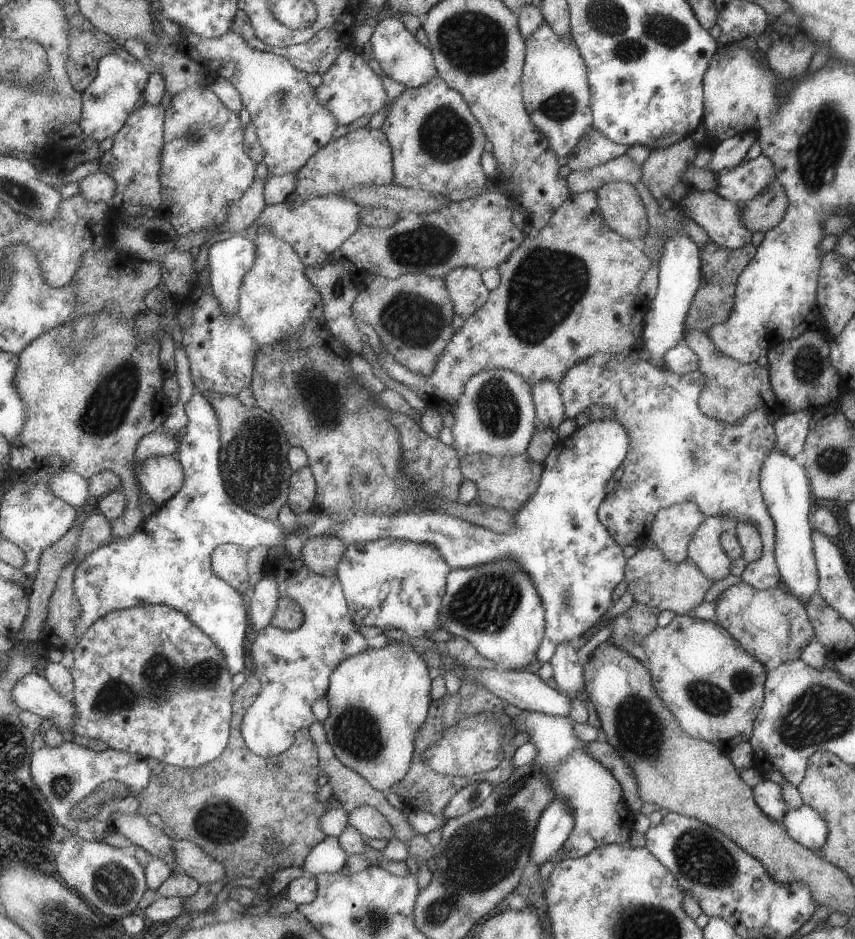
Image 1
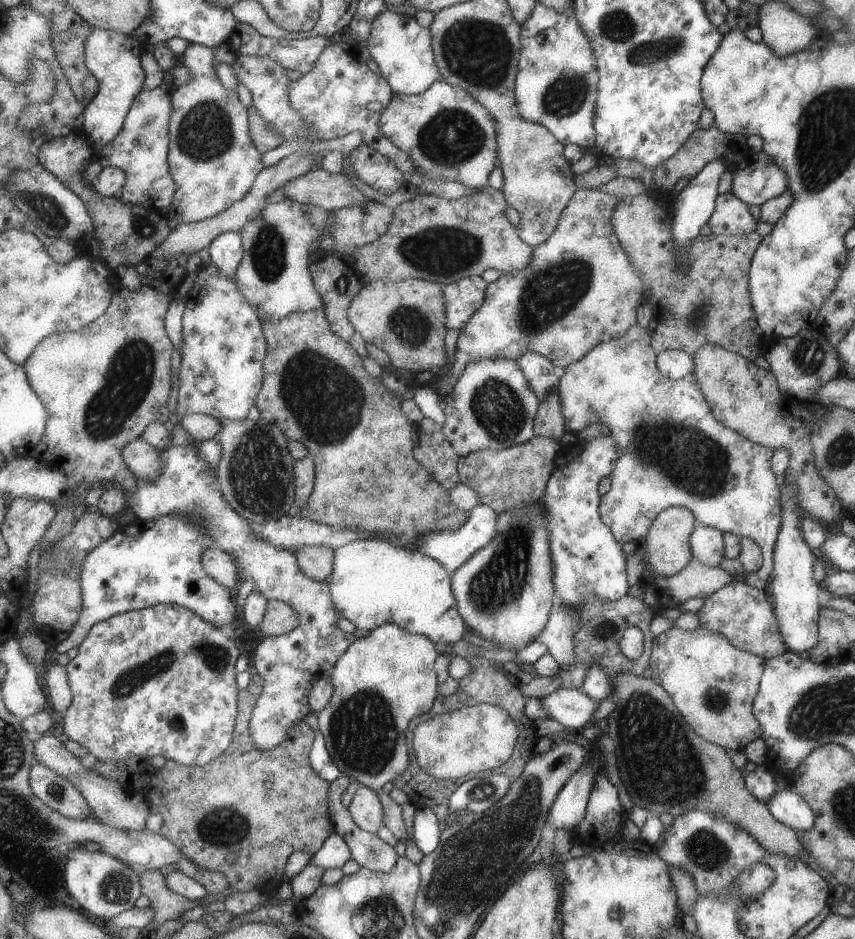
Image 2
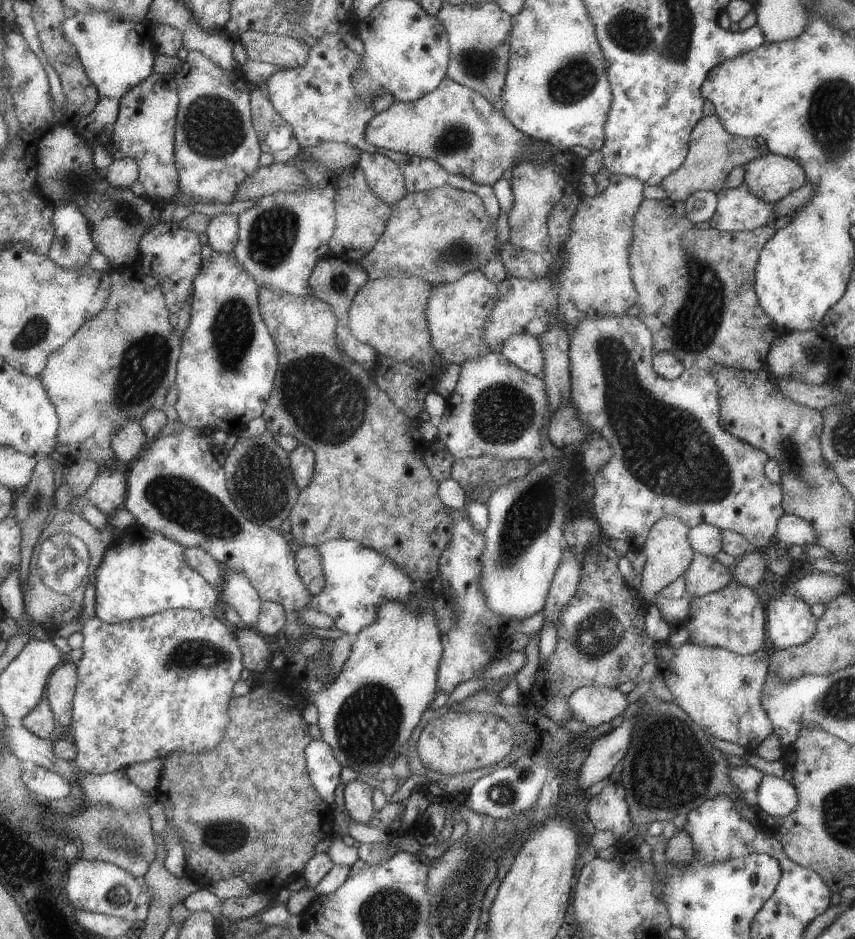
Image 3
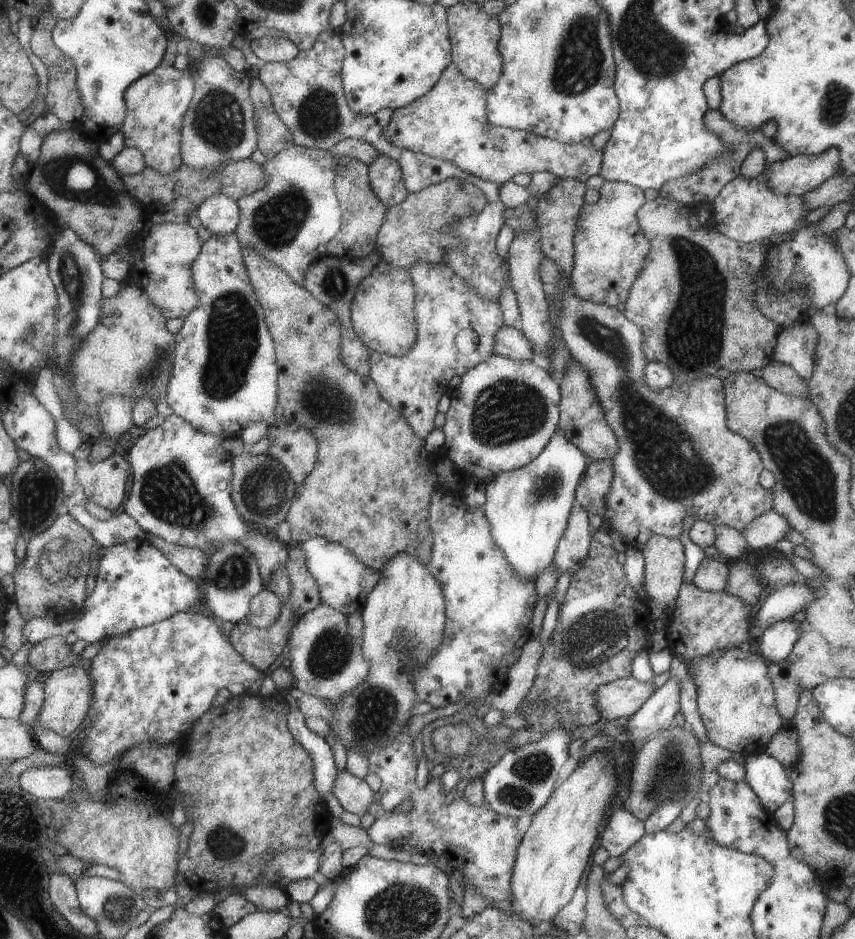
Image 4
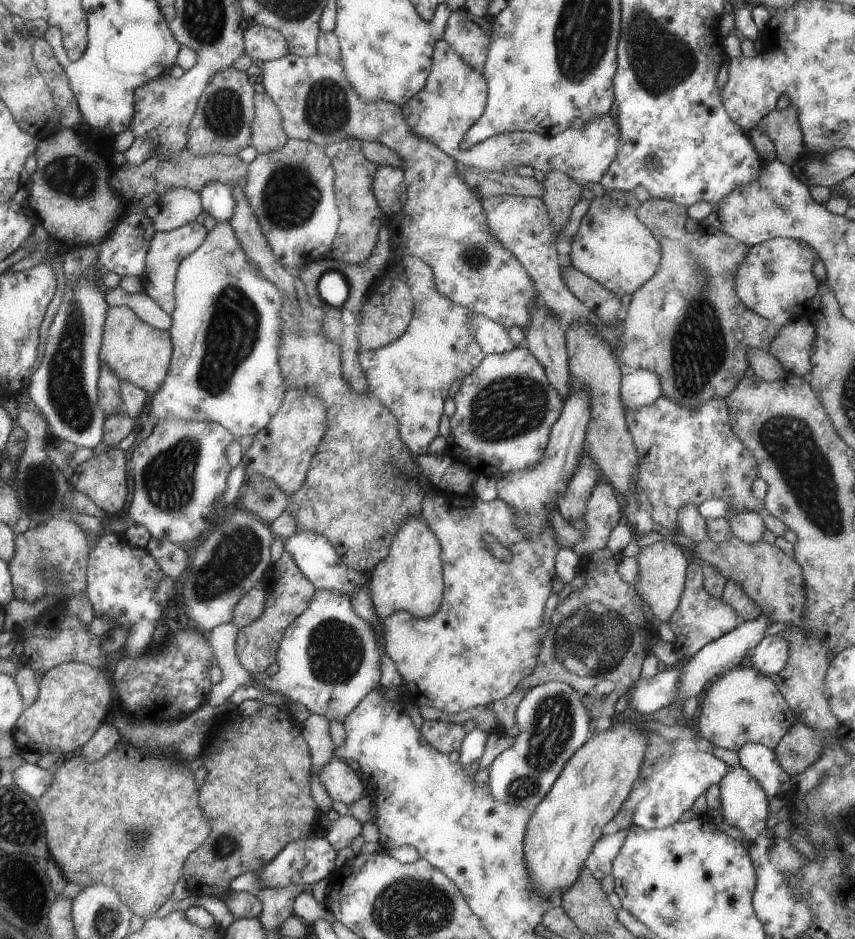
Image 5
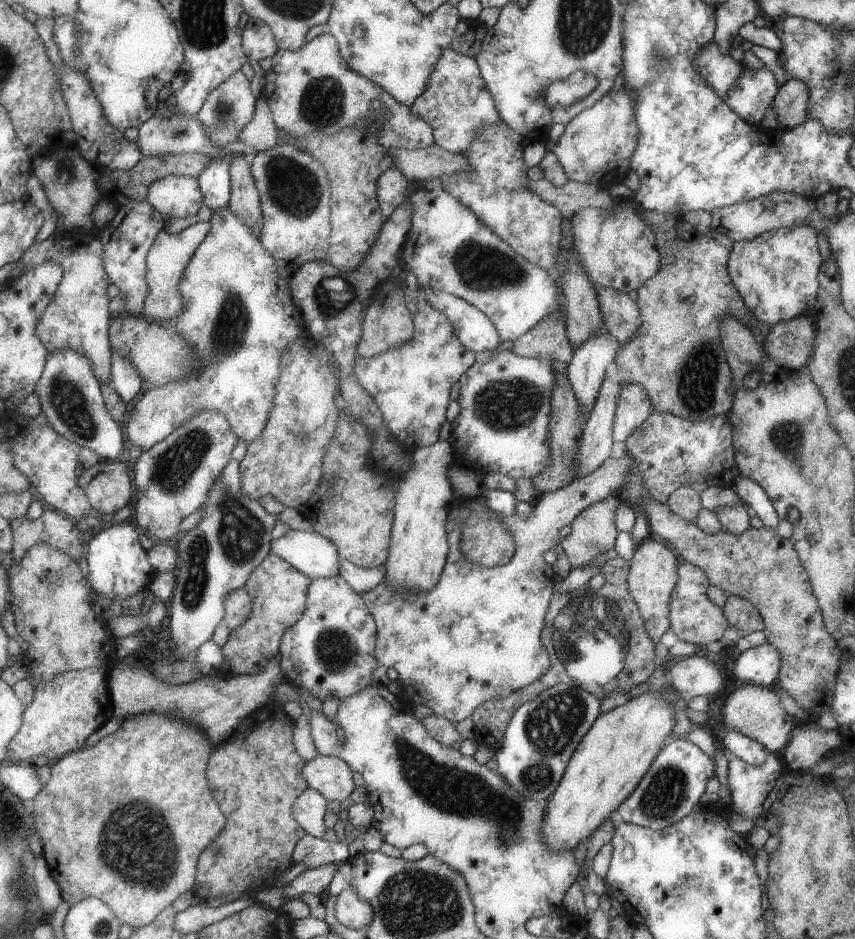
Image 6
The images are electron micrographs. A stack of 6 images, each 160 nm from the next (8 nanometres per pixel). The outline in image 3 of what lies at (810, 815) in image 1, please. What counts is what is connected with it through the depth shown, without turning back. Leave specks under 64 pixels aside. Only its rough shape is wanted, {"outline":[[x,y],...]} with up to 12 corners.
{"outline":[[763,775],[757,806],[782,820],[798,806],[793,784]]}

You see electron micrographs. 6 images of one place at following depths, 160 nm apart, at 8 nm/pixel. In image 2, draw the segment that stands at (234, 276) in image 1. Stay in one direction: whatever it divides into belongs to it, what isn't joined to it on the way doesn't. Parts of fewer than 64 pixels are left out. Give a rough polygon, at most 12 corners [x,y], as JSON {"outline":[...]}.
{"outline":[[227,231],[208,246],[211,264],[234,278],[242,257],[238,232]]}

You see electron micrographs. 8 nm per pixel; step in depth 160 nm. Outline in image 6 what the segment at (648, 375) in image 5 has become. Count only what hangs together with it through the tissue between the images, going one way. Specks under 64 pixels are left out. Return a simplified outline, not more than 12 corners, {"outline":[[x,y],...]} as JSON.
{"outline":[[641,386],[617,394],[612,441],[623,442],[649,416]]}

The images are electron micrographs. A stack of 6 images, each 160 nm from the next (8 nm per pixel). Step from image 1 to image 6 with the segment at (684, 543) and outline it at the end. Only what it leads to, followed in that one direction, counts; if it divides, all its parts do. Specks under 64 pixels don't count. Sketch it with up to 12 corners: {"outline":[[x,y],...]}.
{"outline":[[643,539],[627,590],[653,644],[671,632],[673,552]]}

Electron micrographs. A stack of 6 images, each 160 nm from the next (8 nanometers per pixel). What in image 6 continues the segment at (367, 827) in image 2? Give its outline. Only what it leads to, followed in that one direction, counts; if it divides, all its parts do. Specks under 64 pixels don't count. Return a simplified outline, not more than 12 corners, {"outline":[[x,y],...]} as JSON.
{"outline":[[331,755],[305,762],[307,786],[339,803],[353,791],[350,766]]}

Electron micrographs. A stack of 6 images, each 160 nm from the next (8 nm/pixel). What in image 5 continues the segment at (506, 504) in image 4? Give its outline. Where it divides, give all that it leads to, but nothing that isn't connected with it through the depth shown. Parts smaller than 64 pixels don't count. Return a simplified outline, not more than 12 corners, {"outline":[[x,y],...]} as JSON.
{"outline":[[591,394],[563,400],[542,463],[496,478],[497,499],[539,534],[578,469]]}

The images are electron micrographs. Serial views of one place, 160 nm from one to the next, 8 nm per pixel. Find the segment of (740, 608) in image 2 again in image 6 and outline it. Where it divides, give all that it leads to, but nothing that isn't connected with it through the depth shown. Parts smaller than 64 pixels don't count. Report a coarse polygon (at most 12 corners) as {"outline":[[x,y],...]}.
{"outline":[[679,564],[671,630],[681,641],[715,647],[729,627],[706,596],[709,578]]}

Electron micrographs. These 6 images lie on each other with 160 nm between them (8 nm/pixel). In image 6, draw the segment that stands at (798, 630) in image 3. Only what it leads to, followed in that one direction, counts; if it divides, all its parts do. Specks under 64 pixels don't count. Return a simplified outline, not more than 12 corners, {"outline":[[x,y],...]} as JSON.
{"outline":[[765,643],[734,654],[730,673],[742,684],[772,688],[781,662]]}

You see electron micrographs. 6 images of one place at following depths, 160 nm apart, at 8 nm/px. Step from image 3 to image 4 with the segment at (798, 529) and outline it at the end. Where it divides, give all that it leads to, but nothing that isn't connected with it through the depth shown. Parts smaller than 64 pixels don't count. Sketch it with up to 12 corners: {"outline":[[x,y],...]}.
{"outline":[[771,510],[742,531],[749,549],[772,549],[792,528]]}

